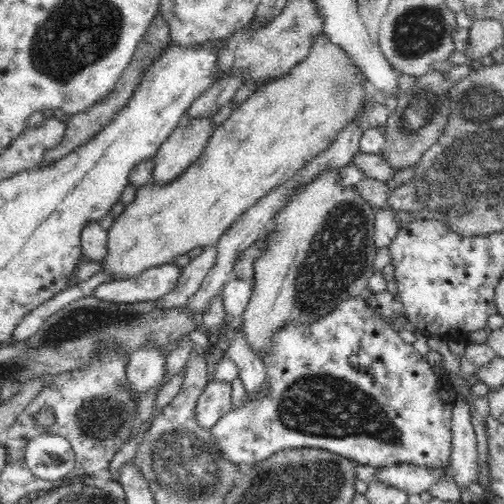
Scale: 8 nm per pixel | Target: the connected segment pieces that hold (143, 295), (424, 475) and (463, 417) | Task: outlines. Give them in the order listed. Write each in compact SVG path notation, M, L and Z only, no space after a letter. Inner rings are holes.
M173 263L161 264L129 279L106 282L94 292L94 296L115 303L156 301L178 286L182 270Z
M399 463L380 468L373 480L384 481L408 495L416 495L429 491L445 473L442 467L430 469L414 463Z
M463 395L456 396L452 417L452 446L447 473L454 478L459 492L477 481L476 434L470 419L470 405Z

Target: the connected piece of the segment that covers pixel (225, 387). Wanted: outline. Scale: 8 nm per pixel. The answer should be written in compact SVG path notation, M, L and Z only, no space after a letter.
M210 381L198 396L195 408L195 417L198 426L213 427L218 420L231 410L230 382Z

